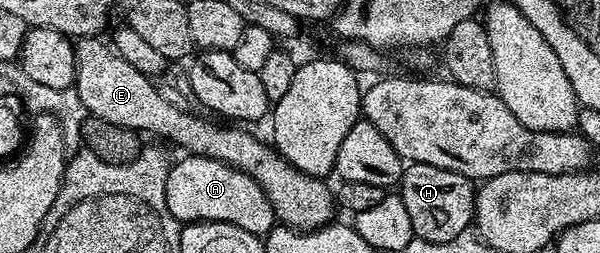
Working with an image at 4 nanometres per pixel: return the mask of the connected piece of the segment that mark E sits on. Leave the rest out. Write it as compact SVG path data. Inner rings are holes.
M95 36L82 37L75 41L76 46L76 83L74 91L78 99L82 102L85 113L88 116L102 118L102 122L114 122L114 126L126 126L133 128L137 134L149 132L152 136L161 136L164 140L173 140L180 148L185 148L185 153L194 156L209 156L215 160L221 160L223 164L229 164L232 168L242 170L262 186L266 198L270 198L270 206L274 210L277 221L290 229L301 232L314 231L324 225L333 223L332 208L334 209L334 192L330 187L324 185L325 181L319 176L311 176L302 170L294 167L290 161L281 156L271 143L259 140L256 136L251 136L248 132L243 132L243 127L228 126L223 128L215 119L203 120L200 116L195 116L192 112L183 112L176 104L171 104L158 89L155 88L153 81L146 74L134 70L126 58L116 54L116 49L111 43L102 42L103 39Z

